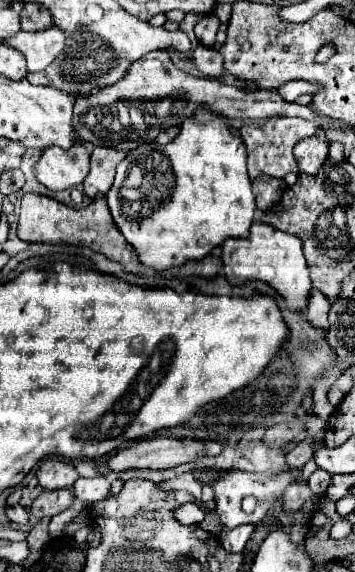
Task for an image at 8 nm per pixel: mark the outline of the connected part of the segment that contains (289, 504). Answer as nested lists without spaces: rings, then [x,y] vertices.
[[[292,482],[288,488],[286,488],[286,492],[284,492],[284,496],[282,496],[282,508],[286,510],[286,512],[290,512],[290,514],[294,514],[294,512],[298,512],[300,508],[302,508],[302,504],[308,500],[312,496],[312,490],[310,490],[310,486],[306,484],[306,482]]]

